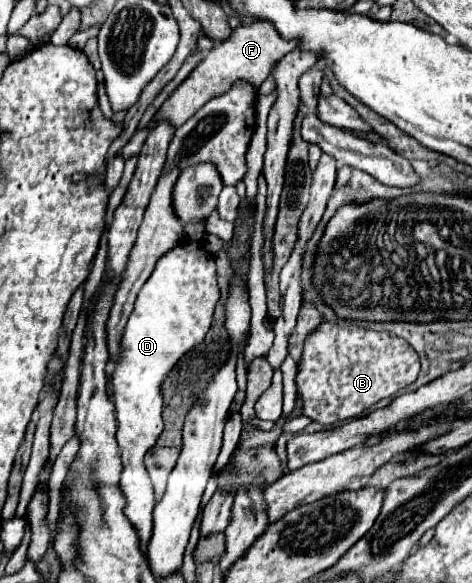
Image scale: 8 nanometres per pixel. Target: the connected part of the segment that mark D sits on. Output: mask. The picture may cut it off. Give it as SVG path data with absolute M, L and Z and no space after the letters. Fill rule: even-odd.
M179 243L155 263L151 277L137 295L135 307L123 331L121 351L111 373L113 403L117 411L117 441L123 459L123 475L119 485L127 499L125 515L129 515L129 521L137 529L143 551L147 549L147 541L151 537L151 511L155 507L153 485L145 471L143 455L155 445L163 431L161 383L177 365L177 361L197 343L201 343L201 339L205 339L219 299L221 293L217 285L215 261L205 251L203 243Z

